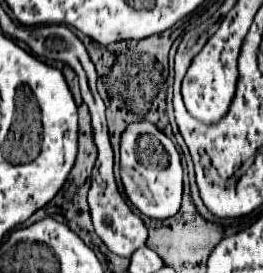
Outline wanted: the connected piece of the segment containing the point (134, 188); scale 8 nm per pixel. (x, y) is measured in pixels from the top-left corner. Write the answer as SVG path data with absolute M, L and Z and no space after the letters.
M133 122L121 136L121 182L131 204L153 220L173 218L181 208L183 168L173 142L149 122Z

